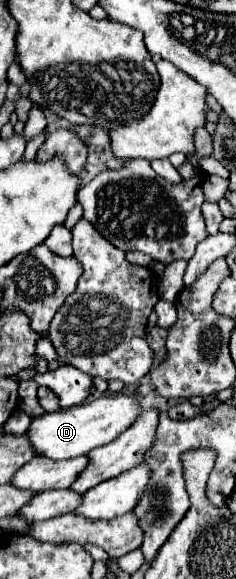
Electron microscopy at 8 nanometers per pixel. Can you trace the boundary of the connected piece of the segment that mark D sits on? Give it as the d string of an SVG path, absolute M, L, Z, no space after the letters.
M105 394L89 404L33 418L25 436L37 456L51 458L51 460L67 460L67 458L89 454L89 450L111 442L123 430L127 430L139 414L141 414L141 406L135 396Z

